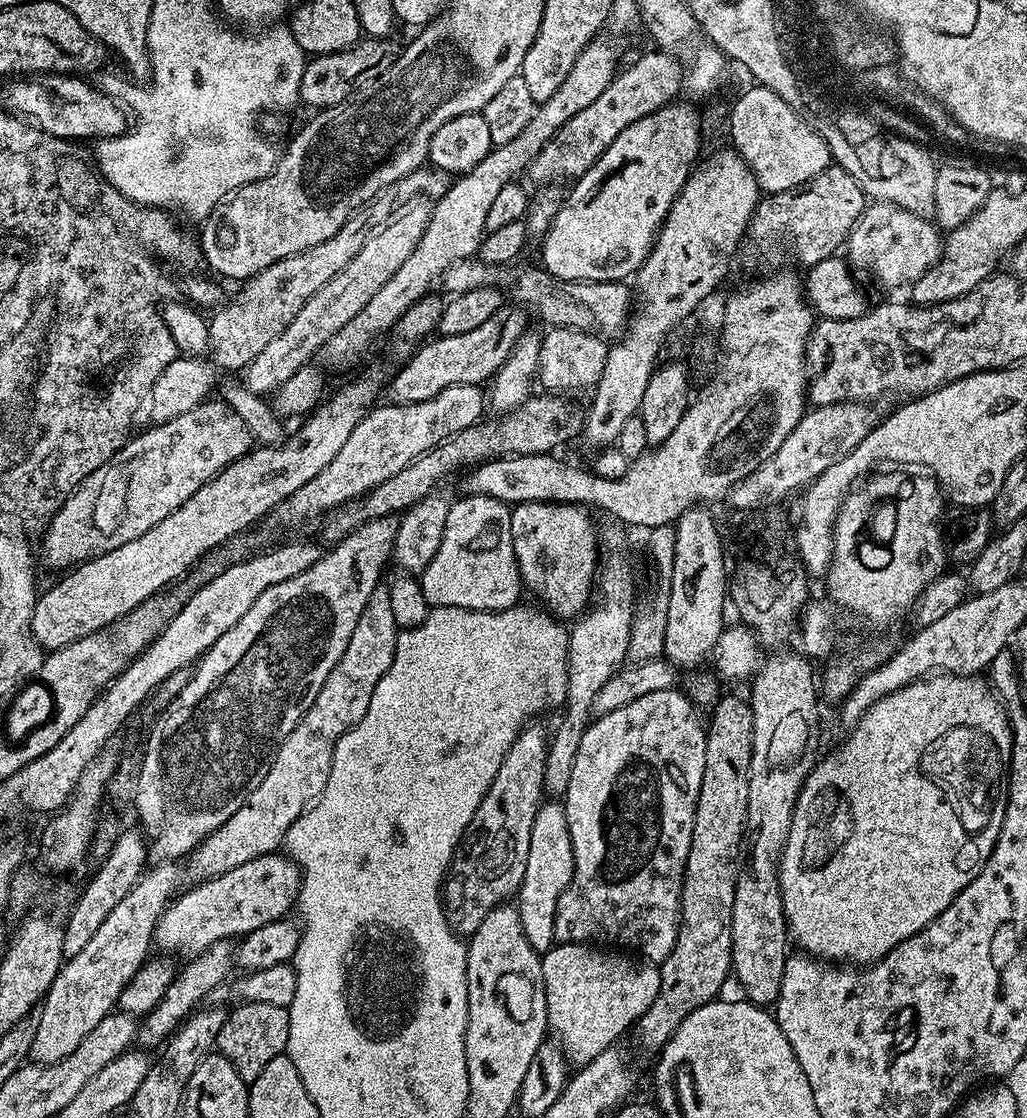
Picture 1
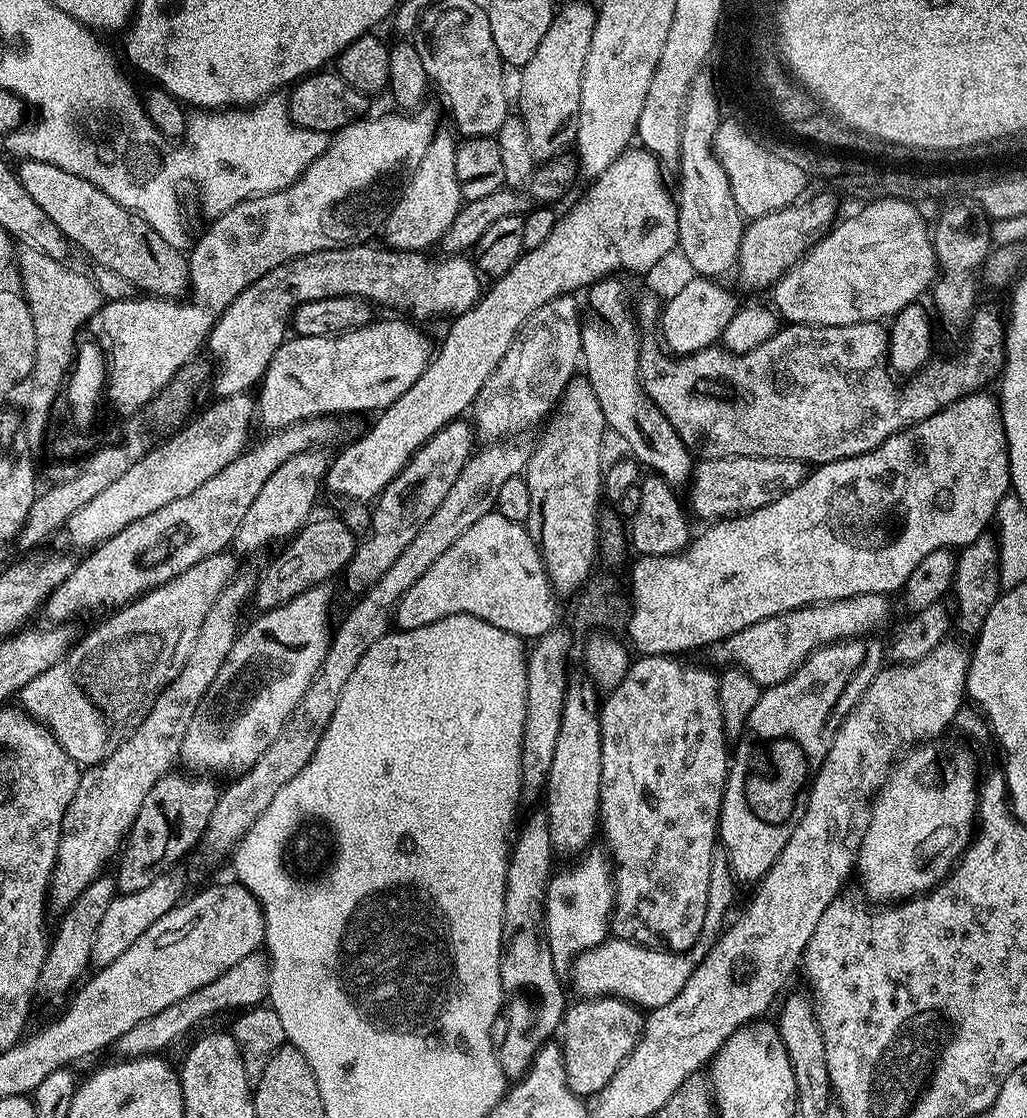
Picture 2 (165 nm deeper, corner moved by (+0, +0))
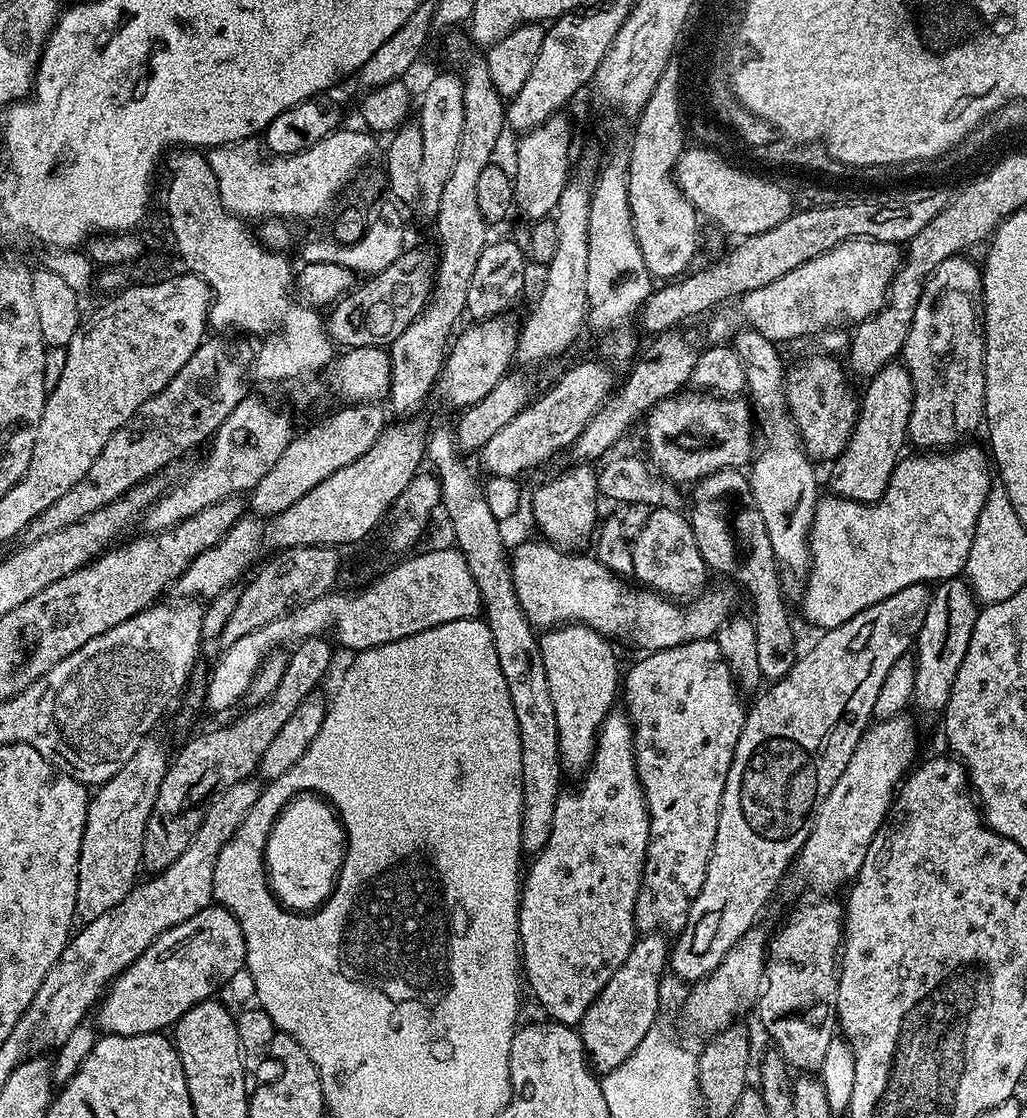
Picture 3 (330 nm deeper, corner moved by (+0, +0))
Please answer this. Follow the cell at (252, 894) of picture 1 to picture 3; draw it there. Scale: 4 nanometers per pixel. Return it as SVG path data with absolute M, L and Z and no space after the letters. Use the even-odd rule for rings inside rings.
M223 906L203 908L181 924L166 929L111 985L112 993L110 988L104 1004L104 1024L108 1027L105 1029L117 1036L163 1033L171 1029L186 1010L198 1002L213 999L245 964L240 925Z

